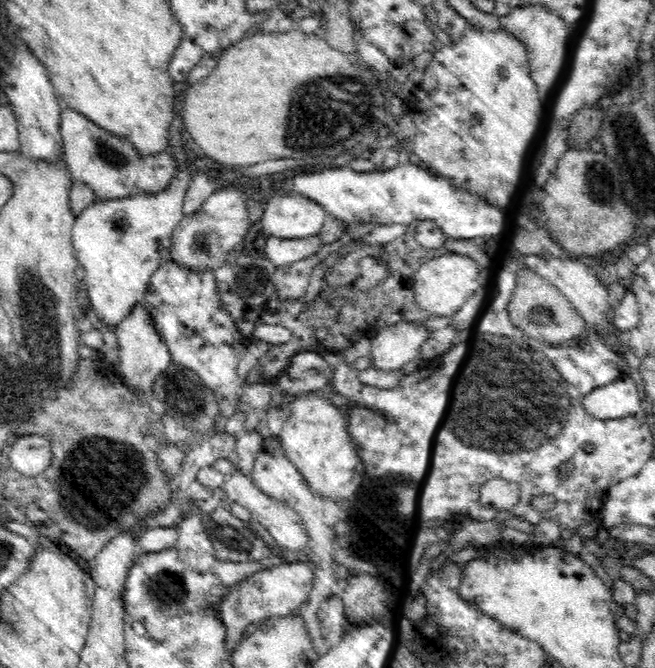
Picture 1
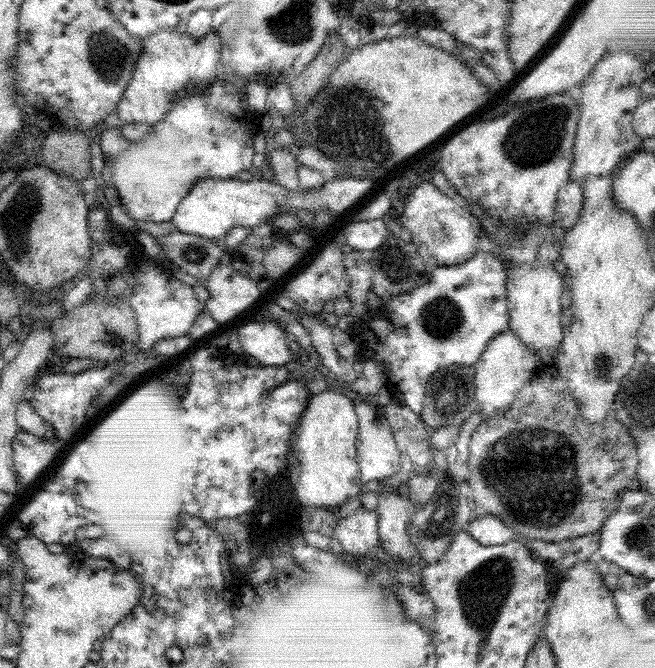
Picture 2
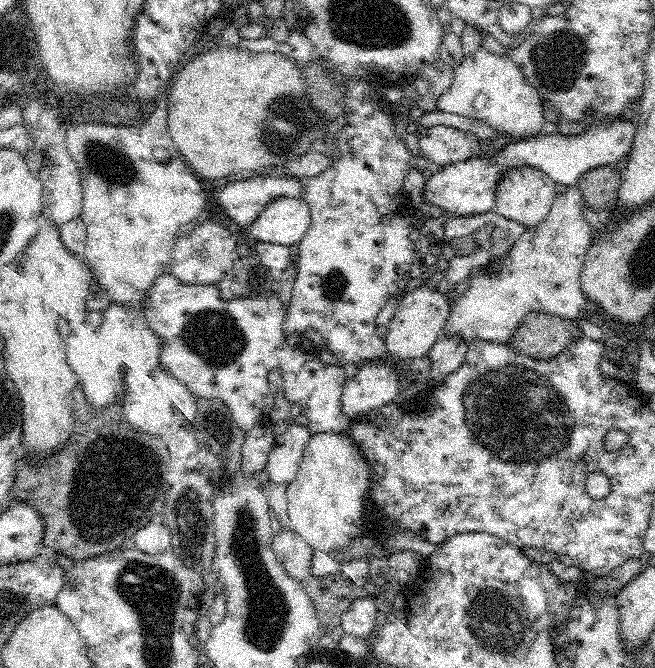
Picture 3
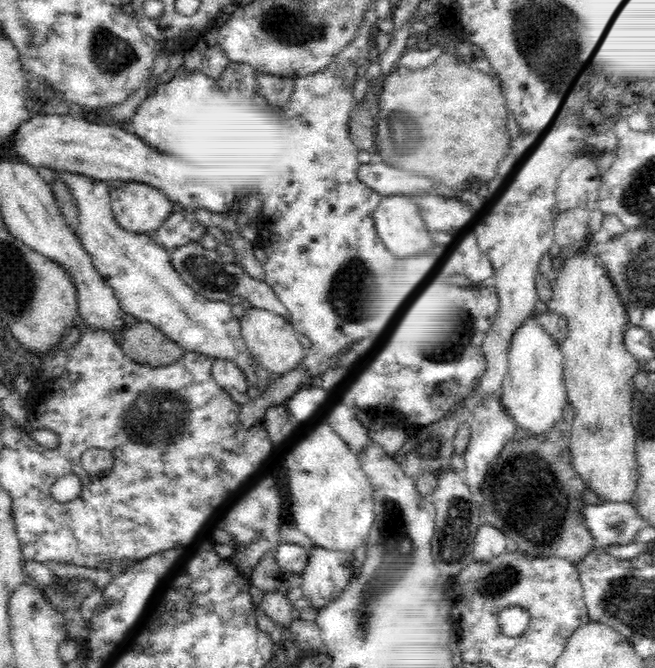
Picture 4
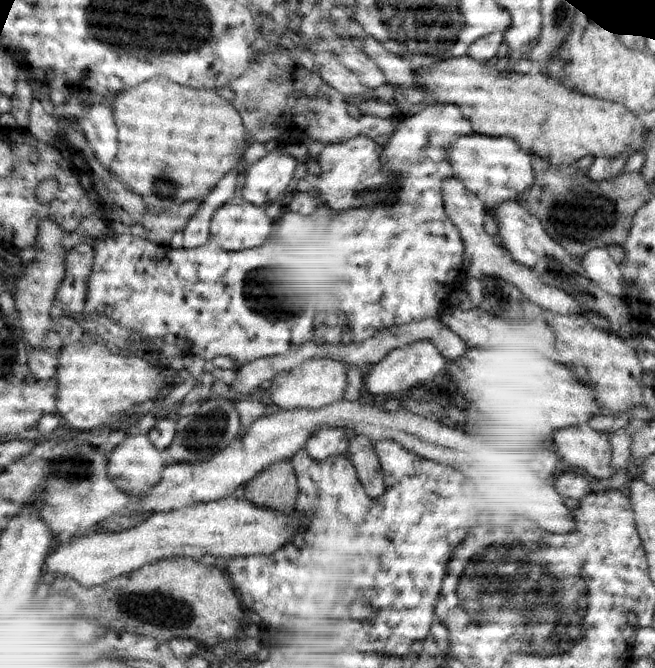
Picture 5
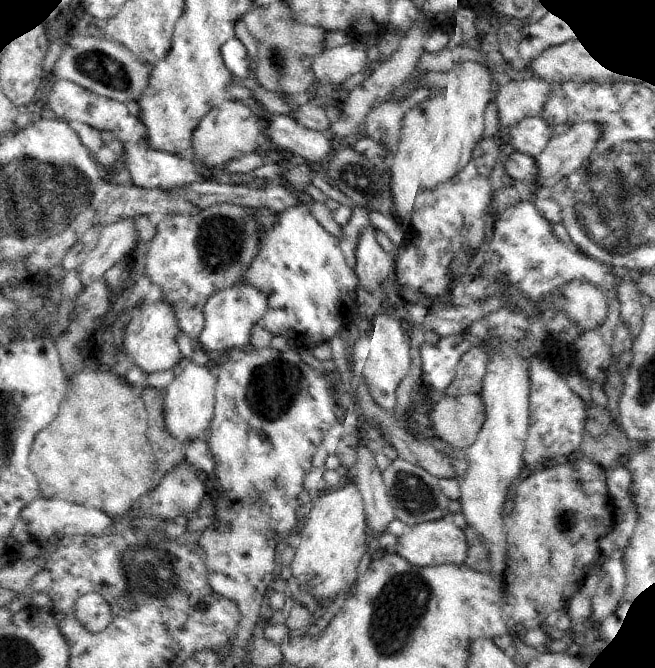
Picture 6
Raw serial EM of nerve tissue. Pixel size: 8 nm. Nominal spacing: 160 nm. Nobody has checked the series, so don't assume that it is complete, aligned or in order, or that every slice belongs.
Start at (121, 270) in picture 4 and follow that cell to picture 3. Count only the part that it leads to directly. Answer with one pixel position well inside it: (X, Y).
(542, 271)

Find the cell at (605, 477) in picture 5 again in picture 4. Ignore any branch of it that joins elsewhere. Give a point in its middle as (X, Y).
(327, 573)

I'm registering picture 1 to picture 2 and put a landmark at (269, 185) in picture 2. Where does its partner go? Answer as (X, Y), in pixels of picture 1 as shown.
(405, 174)

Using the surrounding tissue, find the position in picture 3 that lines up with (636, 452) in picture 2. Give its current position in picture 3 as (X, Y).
(7, 454)

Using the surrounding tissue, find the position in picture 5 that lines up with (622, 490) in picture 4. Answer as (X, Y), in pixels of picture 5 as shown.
(602, 115)

